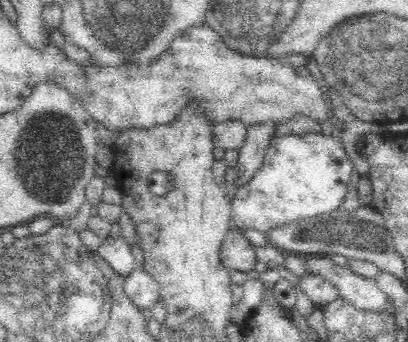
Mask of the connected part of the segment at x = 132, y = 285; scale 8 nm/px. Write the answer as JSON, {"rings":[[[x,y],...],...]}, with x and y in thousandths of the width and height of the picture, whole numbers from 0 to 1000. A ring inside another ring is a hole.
{"rings":[[[331,778],[304,807],[304,854],[343,904],[368,901],[392,877],[390,830],[350,781]]]}

